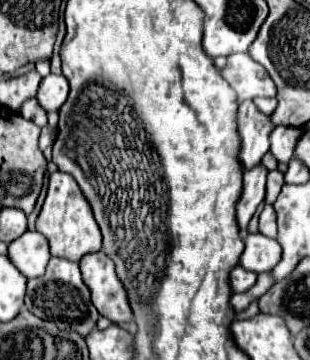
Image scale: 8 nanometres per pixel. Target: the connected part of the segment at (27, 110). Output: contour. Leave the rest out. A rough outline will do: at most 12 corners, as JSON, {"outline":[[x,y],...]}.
{"outline":[[37,98],[21,104],[19,114],[39,128],[47,124],[47,114]]}

